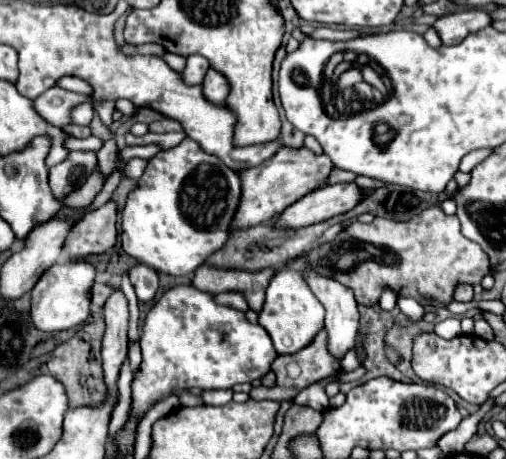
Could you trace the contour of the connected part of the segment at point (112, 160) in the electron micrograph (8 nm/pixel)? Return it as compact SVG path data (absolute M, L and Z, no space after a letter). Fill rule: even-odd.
M115 139L105 141L105 145L97 153L97 157L99 157L99 169L105 175L111 175L113 169L117 167L117 143L115 143Z

